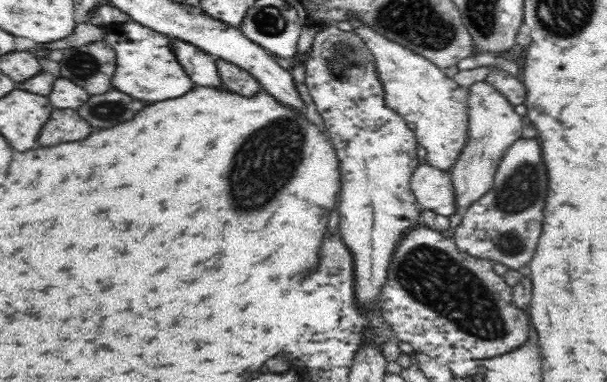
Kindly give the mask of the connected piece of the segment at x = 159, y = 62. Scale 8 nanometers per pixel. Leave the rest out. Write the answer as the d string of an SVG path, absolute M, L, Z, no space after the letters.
M133 20L128 23L112 24L108 30L105 39L116 49L116 57L118 57L118 67L112 77L112 85L118 91L144 101L174 99L192 91L194 83L184 73L182 65L178 63L172 51L172 45L174 45L172 37L158 33Z

